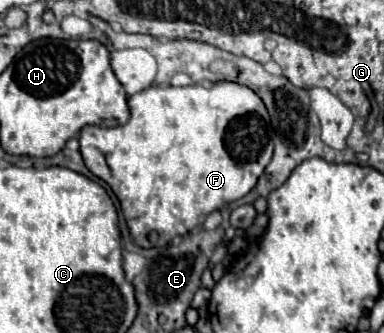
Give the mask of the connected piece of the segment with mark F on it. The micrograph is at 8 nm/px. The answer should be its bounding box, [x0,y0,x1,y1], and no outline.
[80,81,272,247]

